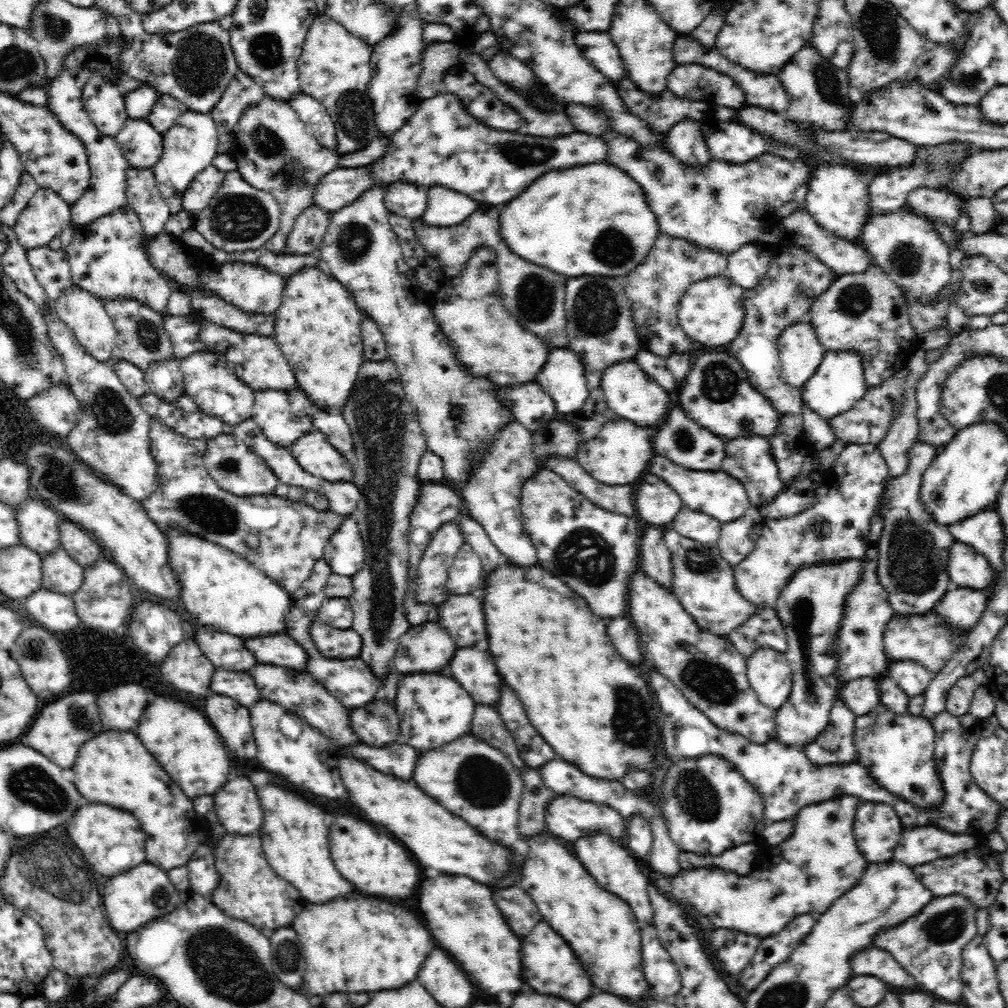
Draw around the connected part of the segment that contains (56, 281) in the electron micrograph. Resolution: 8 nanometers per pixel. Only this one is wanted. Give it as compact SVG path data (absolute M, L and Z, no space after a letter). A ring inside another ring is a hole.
M48 245L33 248L26 251L26 256L48 300L55 302L67 288L74 285L64 245L57 250Z

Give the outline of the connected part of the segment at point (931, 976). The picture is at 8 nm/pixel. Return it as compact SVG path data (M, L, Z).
M950 894L934 898L916 916L900 922L900 926L882 930L874 936L873 946L888 950L904 970L916 978L920 990L946 1002L960 1002L963 987L961 979L962 951L964 946L977 935L975 914L978 909L962 895Z

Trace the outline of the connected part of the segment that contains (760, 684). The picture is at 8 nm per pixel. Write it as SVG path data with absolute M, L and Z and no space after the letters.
M762 648L746 660L749 685L759 701L773 709L782 708L792 688L792 669L785 653Z

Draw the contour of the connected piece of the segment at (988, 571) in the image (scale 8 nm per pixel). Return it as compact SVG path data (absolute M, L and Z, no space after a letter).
M958 541L951 546L946 563L951 587L984 590L994 582L996 576L983 554Z

